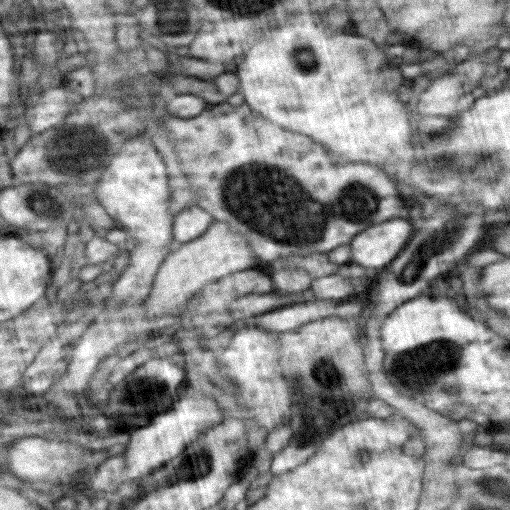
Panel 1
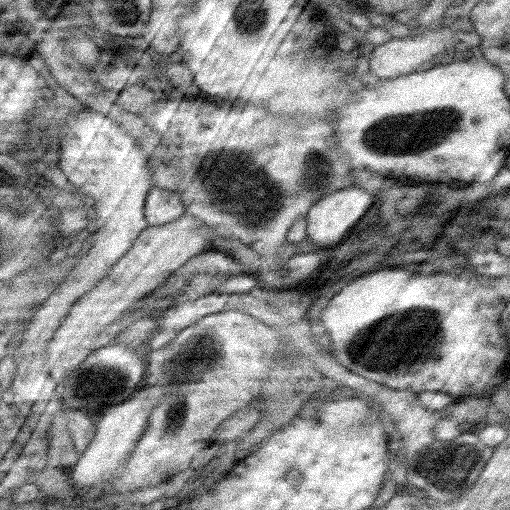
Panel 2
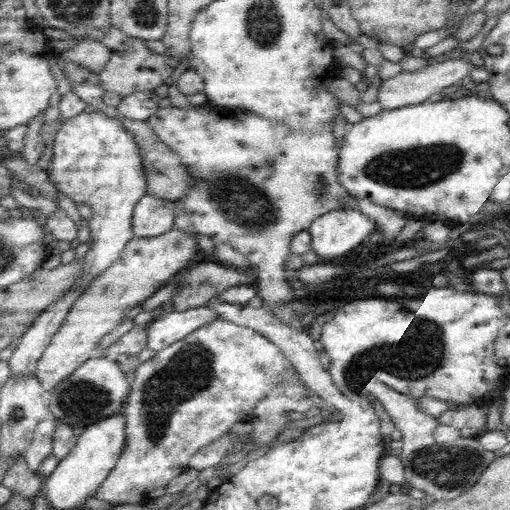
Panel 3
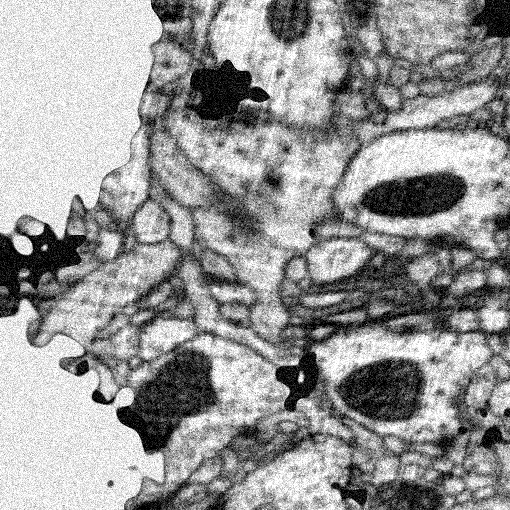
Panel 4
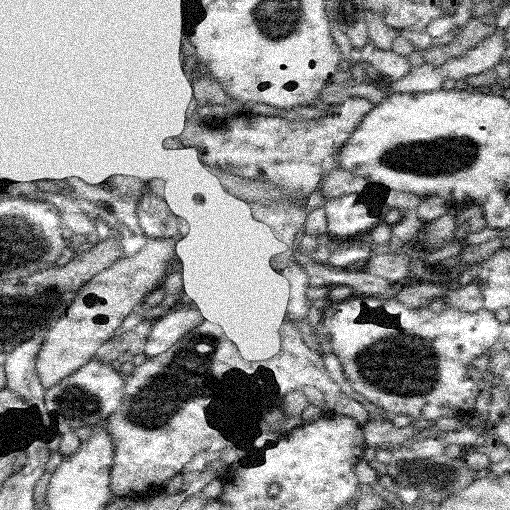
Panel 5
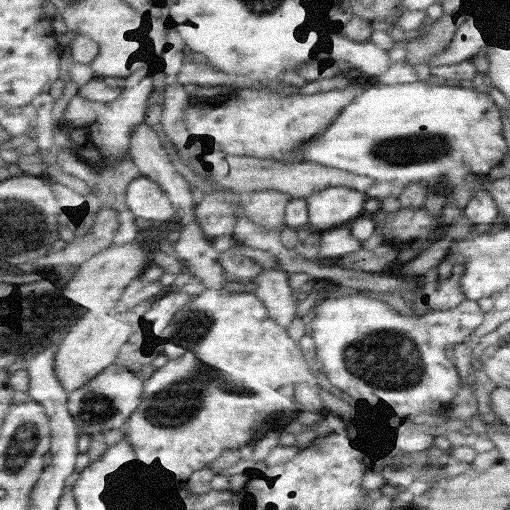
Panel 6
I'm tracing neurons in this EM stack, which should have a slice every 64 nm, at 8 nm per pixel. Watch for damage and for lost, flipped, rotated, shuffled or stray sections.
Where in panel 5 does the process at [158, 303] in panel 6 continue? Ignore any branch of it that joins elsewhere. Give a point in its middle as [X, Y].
[169, 328]

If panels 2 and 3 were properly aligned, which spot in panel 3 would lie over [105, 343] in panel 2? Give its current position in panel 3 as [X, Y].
[98, 353]

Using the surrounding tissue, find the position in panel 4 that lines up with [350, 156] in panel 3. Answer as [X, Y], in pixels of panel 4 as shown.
[354, 183]

